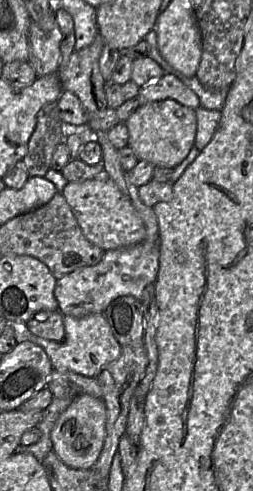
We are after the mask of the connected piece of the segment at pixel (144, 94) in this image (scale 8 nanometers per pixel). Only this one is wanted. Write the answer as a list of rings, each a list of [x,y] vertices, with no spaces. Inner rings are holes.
[[[164,73],[159,79],[140,87],[137,98],[141,105],[173,99],[194,110],[200,107],[200,100],[196,93],[188,88],[177,76],[170,73]]]

